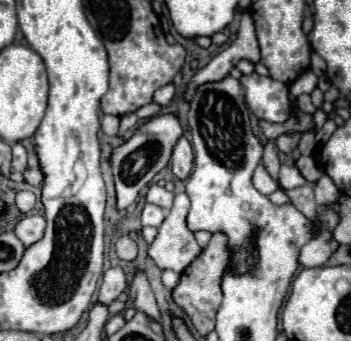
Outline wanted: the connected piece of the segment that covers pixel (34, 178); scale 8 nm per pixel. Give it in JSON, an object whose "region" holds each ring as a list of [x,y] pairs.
{"region":[[[36,150],[30,152],[30,158],[28,158],[28,168],[24,172],[24,178],[28,184],[32,186],[40,186],[42,180],[44,180],[44,174],[40,170],[40,164],[38,164],[38,156],[36,156]]]}

